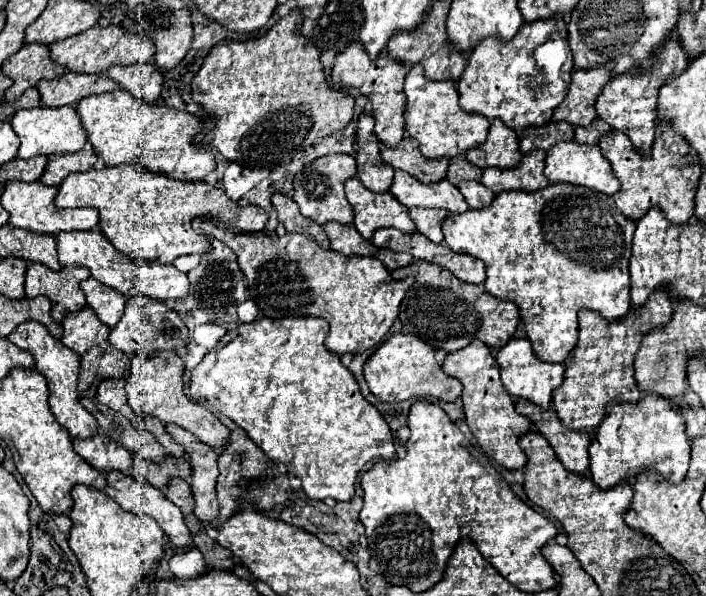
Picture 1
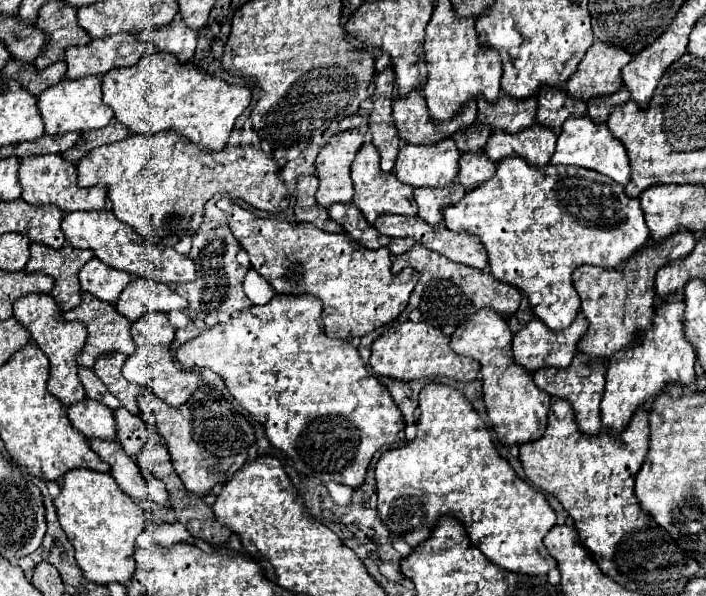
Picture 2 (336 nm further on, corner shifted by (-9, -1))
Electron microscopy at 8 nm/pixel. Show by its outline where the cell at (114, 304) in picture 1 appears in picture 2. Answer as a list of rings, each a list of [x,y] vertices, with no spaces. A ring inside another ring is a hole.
[[[100,259],[88,261],[80,271],[80,285],[82,291],[106,301],[116,303],[120,299],[122,289],[130,283],[130,275],[126,271],[116,271],[104,265]]]

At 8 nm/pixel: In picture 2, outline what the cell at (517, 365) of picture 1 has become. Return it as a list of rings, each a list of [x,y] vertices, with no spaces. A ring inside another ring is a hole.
[[[582,313],[576,317],[576,321],[574,321],[568,329],[564,329],[564,331],[560,331],[560,333],[552,333],[542,321],[534,319],[534,321],[530,321],[528,325],[524,325],[524,327],[514,335],[514,339],[512,339],[514,361],[516,361],[516,365],[524,367],[524,369],[530,371],[530,373],[534,373],[534,371],[538,371],[538,369],[544,369],[544,367],[564,369],[564,367],[570,365],[572,357],[576,355],[576,345],[578,345],[578,341],[582,339],[584,333],[586,333],[586,319],[584,319]]]

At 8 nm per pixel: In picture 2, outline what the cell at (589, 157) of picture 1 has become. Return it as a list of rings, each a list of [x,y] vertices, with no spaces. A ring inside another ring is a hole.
[[[588,115],[570,117],[562,125],[562,131],[558,133],[558,141],[556,141],[556,151],[550,159],[550,165],[586,167],[586,169],[598,171],[598,173],[614,179],[622,187],[630,181],[630,161],[628,161],[624,145],[610,133],[610,129],[604,123],[598,125]]]

